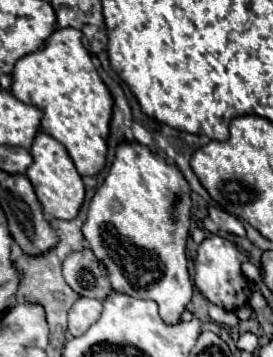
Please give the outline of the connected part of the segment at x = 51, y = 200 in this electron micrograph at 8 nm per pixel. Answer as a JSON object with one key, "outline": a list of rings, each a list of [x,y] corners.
{"outline":[[[38,132],[38,136],[34,138],[34,144],[30,148],[30,154],[34,158],[34,164],[28,168],[26,176],[30,178],[34,192],[44,208],[44,214],[50,218],[60,218],[60,220],[72,220],[78,216],[82,202],[84,202],[84,182],[82,176],[78,174],[68,150],[54,140],[50,134],[46,132]]]}

